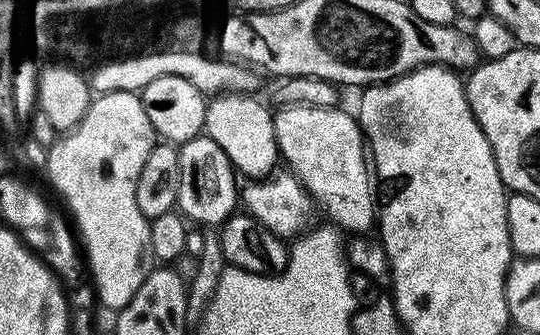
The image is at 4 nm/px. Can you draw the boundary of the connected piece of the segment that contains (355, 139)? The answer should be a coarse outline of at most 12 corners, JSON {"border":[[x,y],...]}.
{"border":[[285,105],[280,157],[344,232],[378,222],[360,123]]}

